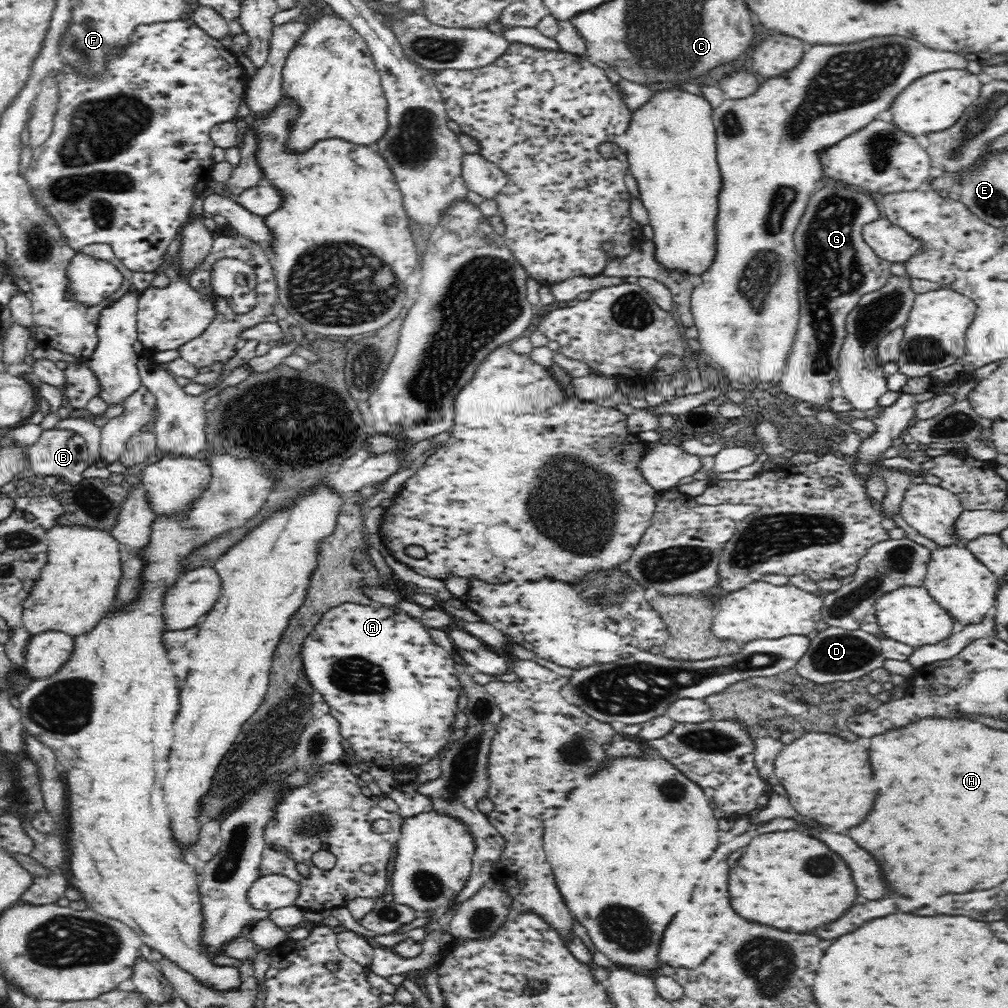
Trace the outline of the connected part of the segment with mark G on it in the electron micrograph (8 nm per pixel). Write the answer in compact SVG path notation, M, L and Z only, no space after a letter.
M828 183L826 186L828 188L810 196L806 212L794 233L793 240L797 250L795 267L799 274L799 326L782 380L777 383L780 385L781 394L787 395L788 399L820 406L828 404L828 400L832 398L832 380L838 377L838 353L844 342L848 313L858 304L863 294L880 288L891 273L891 264L878 258L861 235L864 224L883 217L876 202L868 200L864 194L858 194L843 184Z

